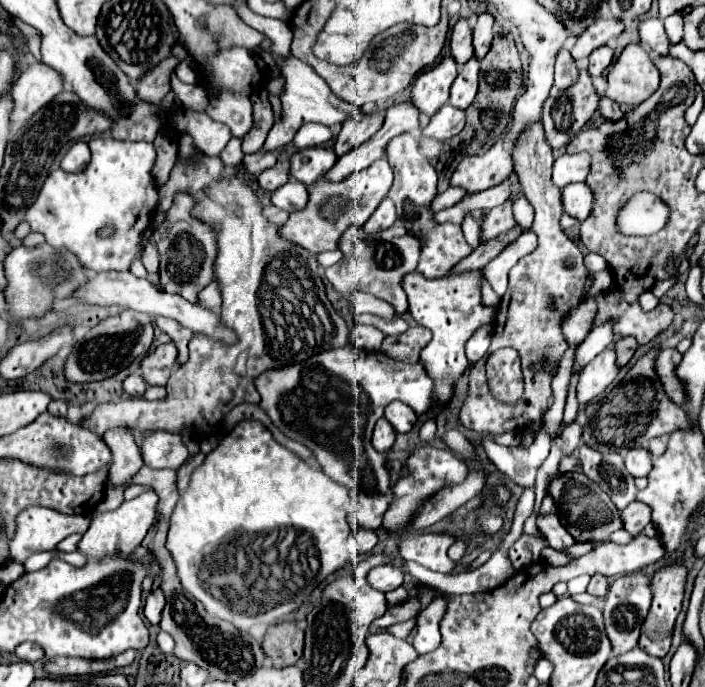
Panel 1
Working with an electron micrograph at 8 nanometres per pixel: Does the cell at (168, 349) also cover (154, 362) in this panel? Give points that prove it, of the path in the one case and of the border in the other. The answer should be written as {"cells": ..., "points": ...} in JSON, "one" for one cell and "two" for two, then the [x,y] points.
{"cells":"one","points":[[166,361]]}

